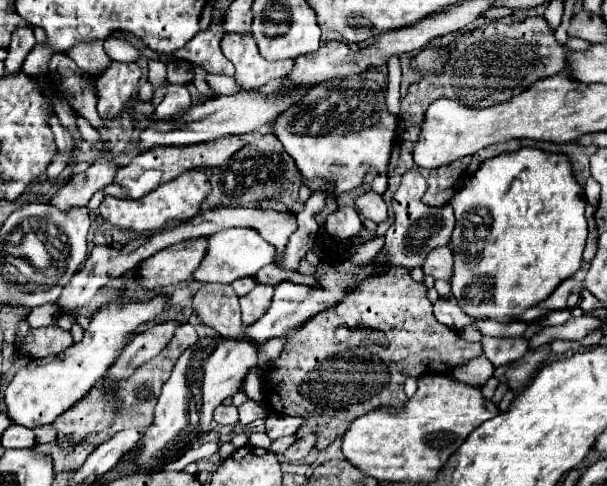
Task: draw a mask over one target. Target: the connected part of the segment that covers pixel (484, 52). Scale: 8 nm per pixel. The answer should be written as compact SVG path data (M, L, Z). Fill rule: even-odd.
M529 17L521 23L485 23L459 35L455 45L451 41L449 51L451 55L445 63L445 71L439 75L425 75L411 83L407 95L401 99L395 133L395 139L401 143L415 143L427 107L441 97L455 99L467 107L491 107L525 91L531 83L543 77L557 75L567 65L567 49L555 41L553 31L549 31L541 17Z

